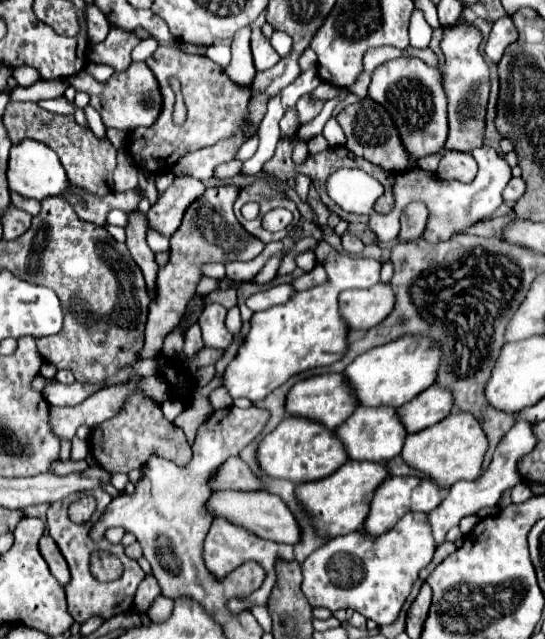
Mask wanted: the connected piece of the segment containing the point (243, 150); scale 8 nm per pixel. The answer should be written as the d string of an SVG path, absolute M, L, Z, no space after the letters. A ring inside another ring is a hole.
M253 134L253 136L239 148L237 158L239 158L239 160L249 160L249 158L255 154L257 146L259 146L259 134Z

